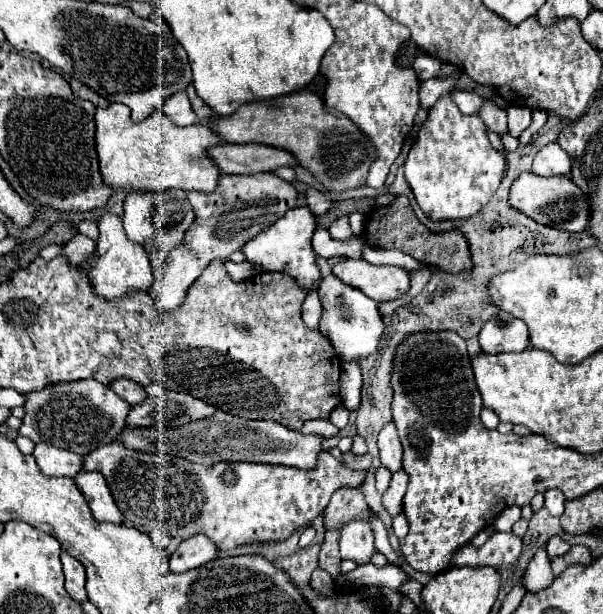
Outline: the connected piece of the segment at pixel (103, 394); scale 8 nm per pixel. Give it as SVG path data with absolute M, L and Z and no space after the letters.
M92 379L46 385L40 391L24 393L24 397L26 415L18 433L30 437L34 443L44 441L78 455L86 455L102 445L114 443L126 427L126 415L130 411L130 403L112 393L110 385Z

